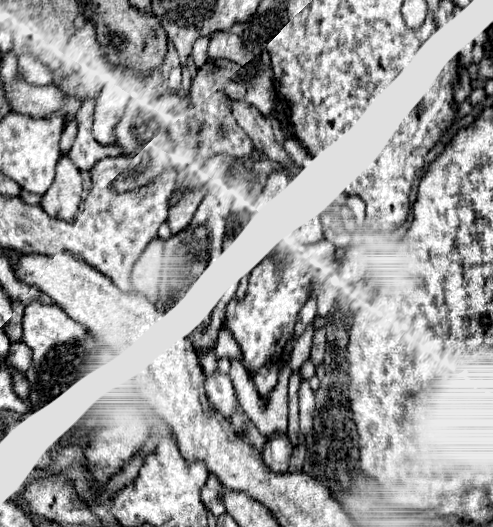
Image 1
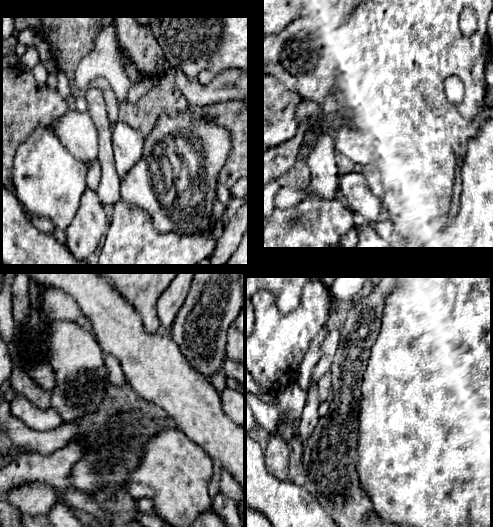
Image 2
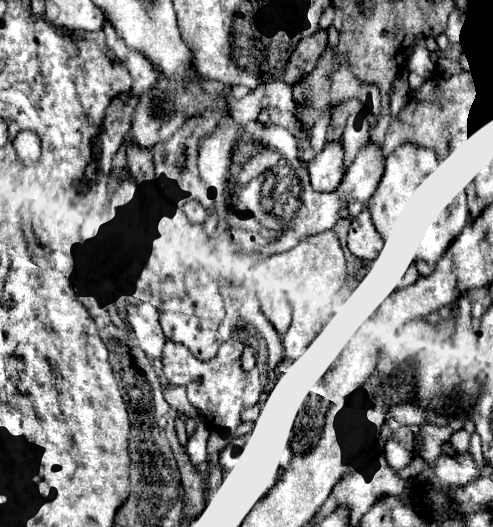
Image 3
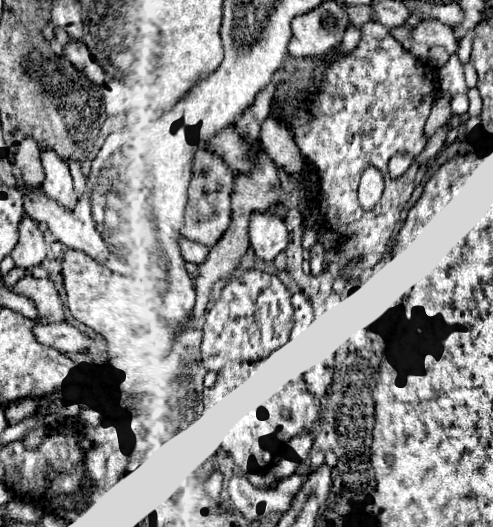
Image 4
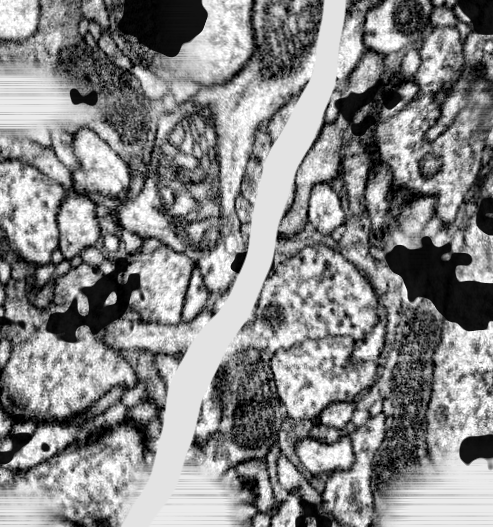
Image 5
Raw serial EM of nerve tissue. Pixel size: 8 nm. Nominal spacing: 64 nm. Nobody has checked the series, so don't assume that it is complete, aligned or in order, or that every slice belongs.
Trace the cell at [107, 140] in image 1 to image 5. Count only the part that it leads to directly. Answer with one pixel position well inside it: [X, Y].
[102, 173]

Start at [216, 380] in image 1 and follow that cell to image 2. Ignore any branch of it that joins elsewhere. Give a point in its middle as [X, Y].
[235, 406]

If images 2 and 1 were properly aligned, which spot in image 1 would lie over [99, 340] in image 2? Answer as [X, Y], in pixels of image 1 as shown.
[80, 320]

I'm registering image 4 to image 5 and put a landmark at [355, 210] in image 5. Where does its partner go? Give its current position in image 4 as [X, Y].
[299, 230]

